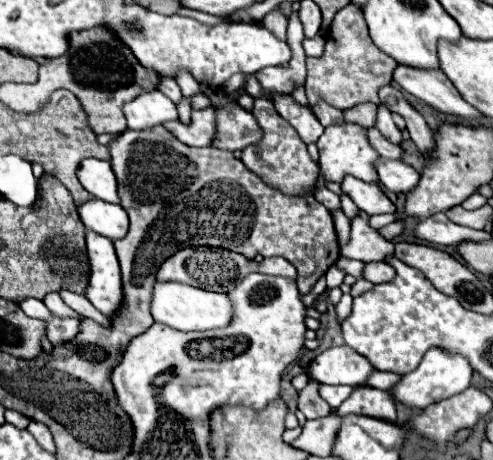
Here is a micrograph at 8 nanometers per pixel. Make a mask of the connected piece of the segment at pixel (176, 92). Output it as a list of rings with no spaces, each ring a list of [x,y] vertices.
[[[162,76],[158,90],[160,90],[160,92],[164,92],[164,94],[174,102],[174,104],[180,104],[180,102],[182,102],[182,92],[180,92],[180,86],[176,84],[176,80],[174,80],[174,78]]]

